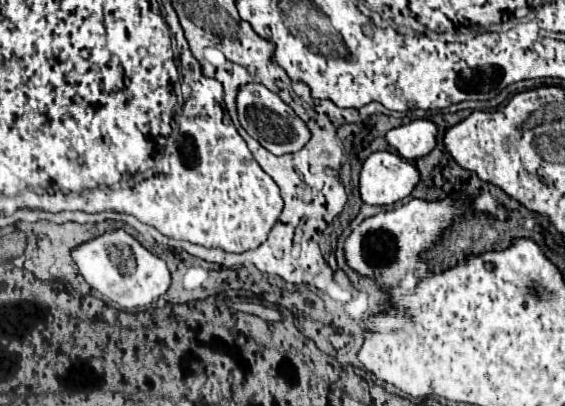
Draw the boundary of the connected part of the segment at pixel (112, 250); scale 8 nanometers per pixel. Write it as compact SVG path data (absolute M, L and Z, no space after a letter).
M122 228L106 230L104 234L78 244L78 248L72 248L72 260L94 290L126 310L150 304L170 286L170 270L166 262L150 254L132 234Z

